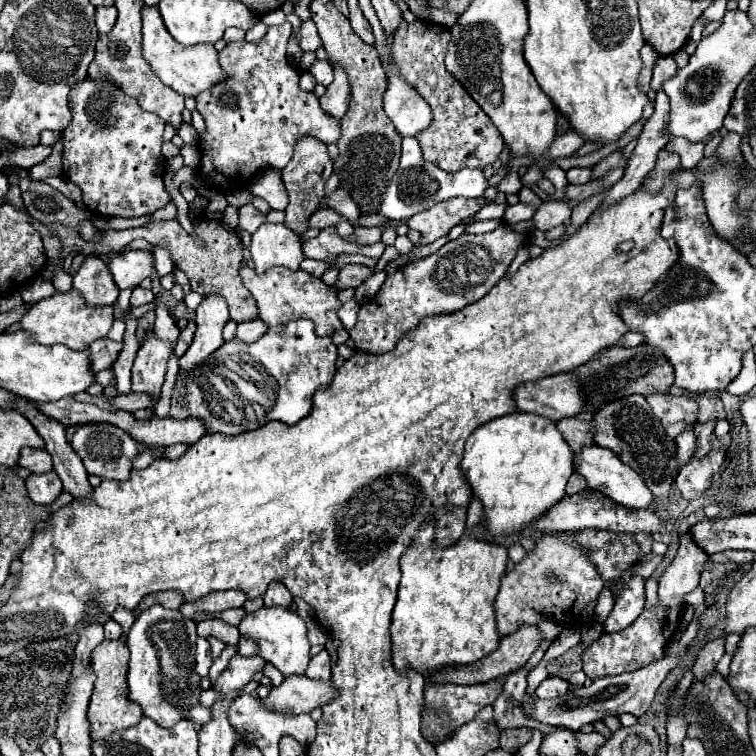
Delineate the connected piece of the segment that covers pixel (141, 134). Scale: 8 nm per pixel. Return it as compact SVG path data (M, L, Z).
M82 80L70 96L72 122L62 132L62 176L84 192L84 202L94 214L136 218L150 216L170 202L164 188L162 132L164 120L144 112L136 100L108 82Z

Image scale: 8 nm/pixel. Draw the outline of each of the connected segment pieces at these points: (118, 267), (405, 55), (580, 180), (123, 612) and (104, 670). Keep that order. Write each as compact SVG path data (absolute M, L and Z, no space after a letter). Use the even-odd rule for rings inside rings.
M130 250L114 254L108 262L108 268L119 290L135 288L144 278L150 278L154 274L154 256L148 250Z
M416 20L414 24L402 22L394 34L392 56L402 76L418 90L418 94L430 104L434 112L434 120L428 130L416 138L424 158L446 172L456 172L462 168L484 170L486 166L492 166L498 154L504 150L504 140L482 108L470 100L466 88L446 70L444 56L450 38L452 36L446 26L422 20Z
M570 168L566 170L566 178L570 184L586 184L592 178L590 168Z
M116 608L116 612L112 614L112 618L122 626L122 630L124 630L122 638L126 638L126 634L128 634L130 626L132 626L132 624L134 624L134 620L136 620L134 612L130 612L130 610L126 610L126 608Z
M104 640L92 652L90 668L96 674L94 690L92 690L90 704L88 704L88 722L90 722L90 728L92 728L90 730L92 740L102 740L110 732L130 728L130 726L138 724L138 720L142 720L142 708L138 704L130 702L130 698L126 696L128 660L130 660L130 652L128 652L128 646L122 640Z

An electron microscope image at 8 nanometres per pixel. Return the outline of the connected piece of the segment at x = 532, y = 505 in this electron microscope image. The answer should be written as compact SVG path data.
M514 412L476 428L464 444L460 470L472 494L484 506L482 526L492 536L522 534L534 520L566 496L566 482L574 472L574 452L548 418Z

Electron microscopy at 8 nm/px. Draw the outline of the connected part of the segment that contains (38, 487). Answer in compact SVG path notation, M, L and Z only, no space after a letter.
M44 472L44 474L30 474L26 480L26 494L34 504L52 504L60 492L62 492L62 482L58 480L56 472Z

